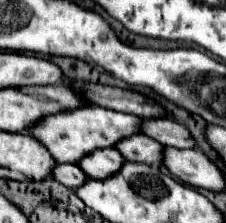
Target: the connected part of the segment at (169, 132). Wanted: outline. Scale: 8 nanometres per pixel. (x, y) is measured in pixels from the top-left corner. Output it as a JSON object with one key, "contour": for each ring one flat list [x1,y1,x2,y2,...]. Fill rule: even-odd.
{"contour":[[150,118,144,122,144,134,150,138,156,138,164,146,172,148,196,148,196,142,192,140,192,134,188,128,176,120,170,118]]}

